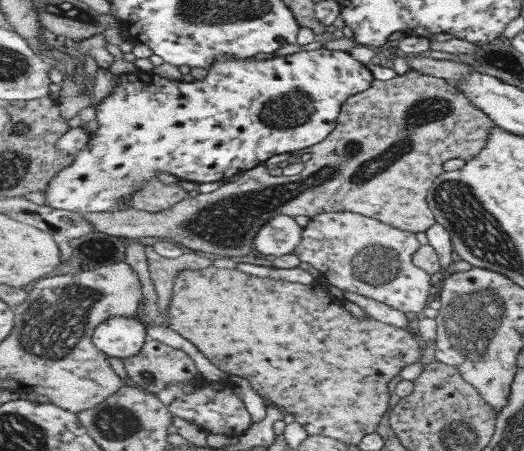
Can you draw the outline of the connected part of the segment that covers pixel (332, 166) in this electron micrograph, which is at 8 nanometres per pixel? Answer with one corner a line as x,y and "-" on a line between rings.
409,70
405,74
395,76
390,80
381,81
375,79
372,86
360,94
355,94
349,98
342,106
341,115
337,124
336,130
324,142
318,143
316,146
310,147
311,152
310,160
307,160
304,165
305,167
301,170
301,173
293,176
286,176
284,173
281,176
273,176
269,173
267,166
263,164
244,172
241,177
227,184
223,184
217,190
210,193
199,193
194,197
187,197
183,201
179,201
167,209
167,211
143,211
135,207
127,208
119,211
103,211
101,213
83,213
83,216
93,223
95,231
103,232
114,236
123,236
126,238
133,238
137,240
141,237
158,237
160,239
171,240
177,242
182,246
191,248
192,251
202,252
203,254
211,254
212,256
225,257
236,260
243,260
246,256
249,257
249,251
255,247
257,232
263,227
263,224
280,215
305,215
308,218
315,217
320,213
329,212
342,212
350,211
357,212
361,215
369,216
370,218
380,219
383,223
392,224
393,227
401,228
405,231
417,232
427,231
431,225
437,223
436,214
429,207
428,193
429,190
436,183
436,179
440,177
442,173
446,172
444,164
451,159
473,159
477,153
484,151
487,147
487,141
489,141
489,133
498,127
497,122
487,115
487,112
481,110
479,106
471,102
465,92
461,92
461,88
457,88
456,81
450,81
448,79
433,77
425,75
417,70

